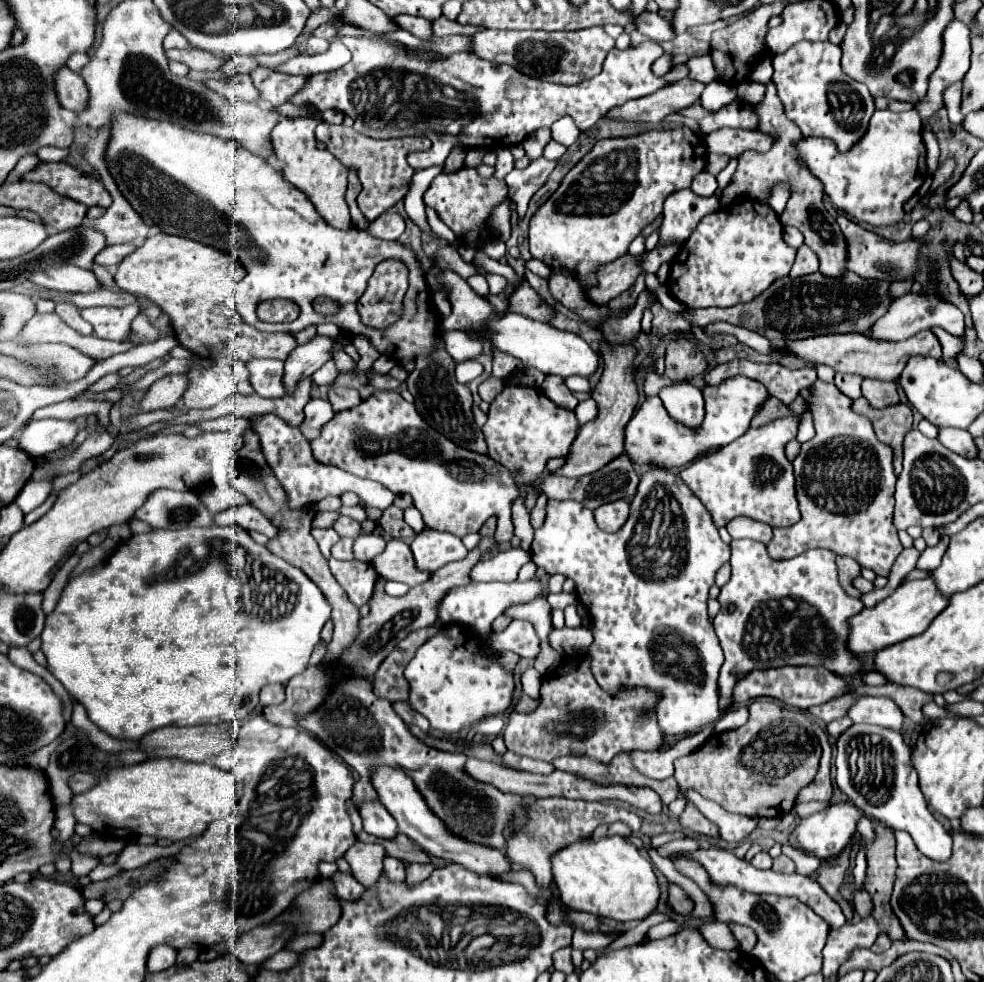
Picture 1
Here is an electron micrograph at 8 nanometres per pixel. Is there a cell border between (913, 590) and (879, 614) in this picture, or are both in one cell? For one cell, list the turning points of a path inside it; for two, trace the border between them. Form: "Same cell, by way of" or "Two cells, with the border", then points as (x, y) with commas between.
Same cell, by way of (888, 614)

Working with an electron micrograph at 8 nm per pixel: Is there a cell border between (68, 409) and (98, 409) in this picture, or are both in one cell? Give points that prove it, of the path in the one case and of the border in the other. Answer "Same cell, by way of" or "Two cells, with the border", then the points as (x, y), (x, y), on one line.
Same cell, by way of (83, 408)

